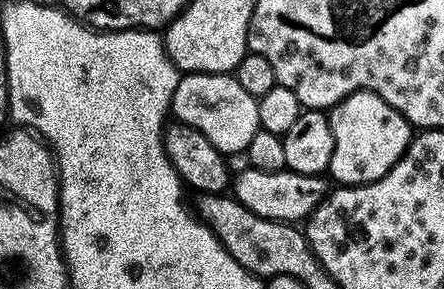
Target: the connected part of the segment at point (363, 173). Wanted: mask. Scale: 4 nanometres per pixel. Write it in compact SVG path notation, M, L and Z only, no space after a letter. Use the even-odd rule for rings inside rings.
M369 90L342 104L340 109L335 111L334 119L336 139L334 140L330 174L334 182L334 177L336 177L335 185L340 188L364 186L368 182L376 182L382 176L386 176L386 172L390 172L390 168L394 168L397 160L407 152L408 144L414 137L413 127L409 126L406 119L390 104L386 104L386 100L382 100L382 96Z

